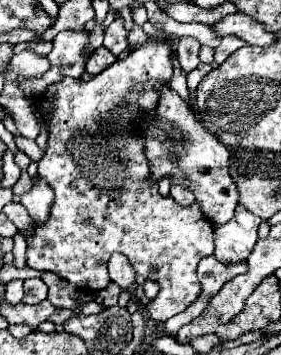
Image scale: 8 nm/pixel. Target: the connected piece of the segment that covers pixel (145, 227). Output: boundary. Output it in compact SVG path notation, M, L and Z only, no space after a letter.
M151 39L151 43L145 43L133 51L129 51L127 55L119 57L113 65L109 65L105 71L101 71L99 75L91 77L91 79L61 79L53 85L49 85L43 93L43 99L49 101L53 105L53 111L51 111L51 121L47 121L47 131L49 131L49 147L43 155L43 159L39 161L39 179L47 181L49 187L53 189L55 193L55 199L53 199L53 205L51 205L51 215L49 219L39 225L31 235L27 235L27 265L33 267L33 269L41 269L41 271L53 271L57 273L61 279L77 285L79 289L83 291L101 291L101 287L107 287L111 283L109 279L109 271L107 271L107 263L109 263L109 257L117 251L117 253L123 253L135 267L137 275L141 275L143 279L147 277L153 277L157 283L159 283L159 295L147 305L147 313L153 321L159 321L159 323L165 323L167 319L171 319L173 315L185 311L199 295L201 291L201 285L199 285L199 279L197 279L197 263L207 257L207 255L213 255L213 223L209 223L209 219L205 215L201 215L201 209L199 209L199 203L191 203L189 207L183 207L179 205L171 195L163 197L159 193L159 185L149 181L149 175L151 175L151 167L149 167L149 159L145 157L145 137L141 133L135 131L135 113L153 113L157 107L157 99L159 99L159 89L157 85L165 85L173 79L173 43L167 41L167 39Z

